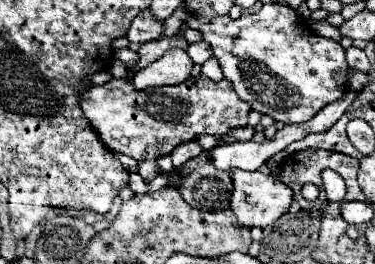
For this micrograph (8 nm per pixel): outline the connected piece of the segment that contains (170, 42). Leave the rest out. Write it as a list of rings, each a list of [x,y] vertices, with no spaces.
[[[184,36],[158,38],[158,40],[152,40],[152,42],[146,42],[146,44],[142,44],[140,50],[138,50],[140,60],[138,60],[138,64],[132,68],[132,72],[136,72],[136,70],[140,70],[140,68],[144,68],[144,66],[148,66],[148,64],[152,64],[152,62],[156,62],[156,60],[158,60],[166,50],[170,50],[170,48],[186,48],[186,46],[188,46],[188,42],[186,42]]]

